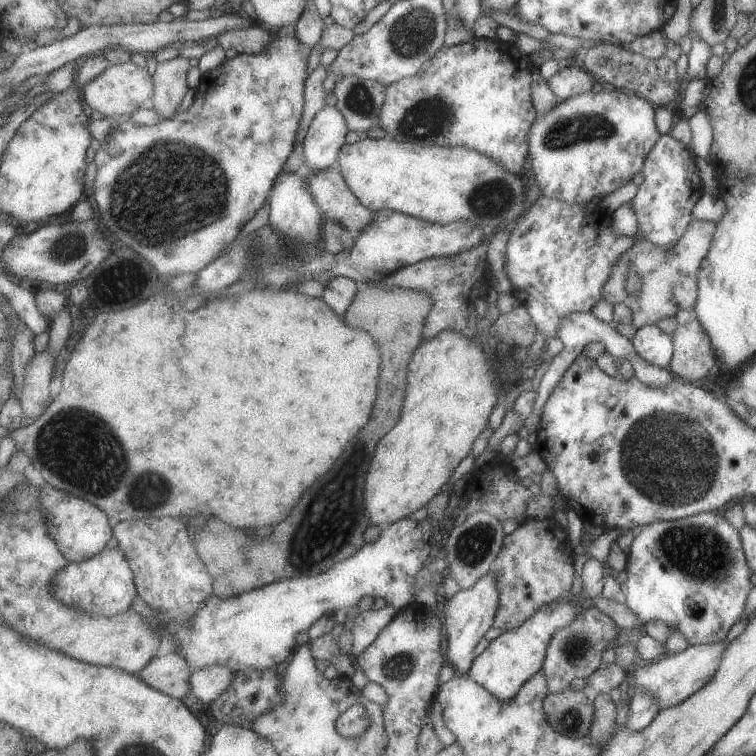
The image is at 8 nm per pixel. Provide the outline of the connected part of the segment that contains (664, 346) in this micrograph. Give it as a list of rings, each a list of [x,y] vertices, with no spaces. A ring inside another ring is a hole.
[[[644,325],[632,338],[634,353],[646,362],[660,368],[668,368],[674,354],[671,335],[661,330],[658,325]]]

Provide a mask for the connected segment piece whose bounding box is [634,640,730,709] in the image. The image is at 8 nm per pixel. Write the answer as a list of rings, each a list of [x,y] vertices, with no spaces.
[[[725,640],[714,644],[692,645],[678,654],[668,653],[664,658],[652,664],[642,663],[636,668],[636,674],[634,674],[635,692],[650,692],[656,698],[660,709],[676,706],[695,692],[702,690],[714,678],[722,662],[722,654],[728,646],[730,643],[726,644]]]

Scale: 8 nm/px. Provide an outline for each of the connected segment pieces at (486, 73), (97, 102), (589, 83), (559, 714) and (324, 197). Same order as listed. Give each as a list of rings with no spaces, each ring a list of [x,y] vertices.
[[[481,38],[449,47],[446,45],[431,60],[423,77],[406,77],[388,85],[388,100],[380,116],[380,127],[389,137],[422,146],[468,146],[490,156],[506,170],[522,174],[530,155],[532,128],[538,120],[534,104],[534,70],[537,64],[520,46],[499,39]]]
[[[127,62],[112,65],[104,71],[96,80],[88,82],[83,88],[85,102],[95,110],[98,110],[116,121],[124,114],[133,115],[140,108],[155,108],[154,96],[156,85],[154,77],[148,72],[147,67],[140,68],[136,62]]]
[[[564,67],[548,80],[548,84],[563,101],[570,98],[570,96],[592,91],[594,83],[597,81],[598,79],[587,69]]]
[[[567,689],[562,694],[550,693],[545,702],[546,718],[568,738],[584,738],[594,721],[594,703],[583,691]]]
[[[340,166],[328,168],[312,176],[309,186],[322,208],[326,221],[340,220],[340,224],[344,224],[354,234],[362,232],[372,224],[374,211],[356,196]]]

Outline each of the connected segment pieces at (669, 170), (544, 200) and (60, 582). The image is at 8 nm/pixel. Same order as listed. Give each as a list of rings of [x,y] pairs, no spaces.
[[[670,132],[661,135],[644,161],[644,182],[630,201],[638,218],[639,233],[644,241],[670,252],[686,232],[693,220],[692,209],[704,194],[700,170],[695,157],[690,156],[690,146],[676,140]]]
[[[543,193],[534,208],[518,220],[507,252],[508,274],[516,286],[512,294],[530,310],[547,342],[560,337],[567,315],[591,311],[603,299],[601,289],[610,279],[614,262],[633,242],[632,237],[612,230],[612,213],[604,212],[594,225],[585,206],[566,204]]]
[[[107,548],[90,560],[76,563],[70,562],[52,582],[52,594],[72,608],[80,608],[98,616],[112,618],[132,610],[132,604],[138,598],[139,588],[133,564],[124,551]]]

